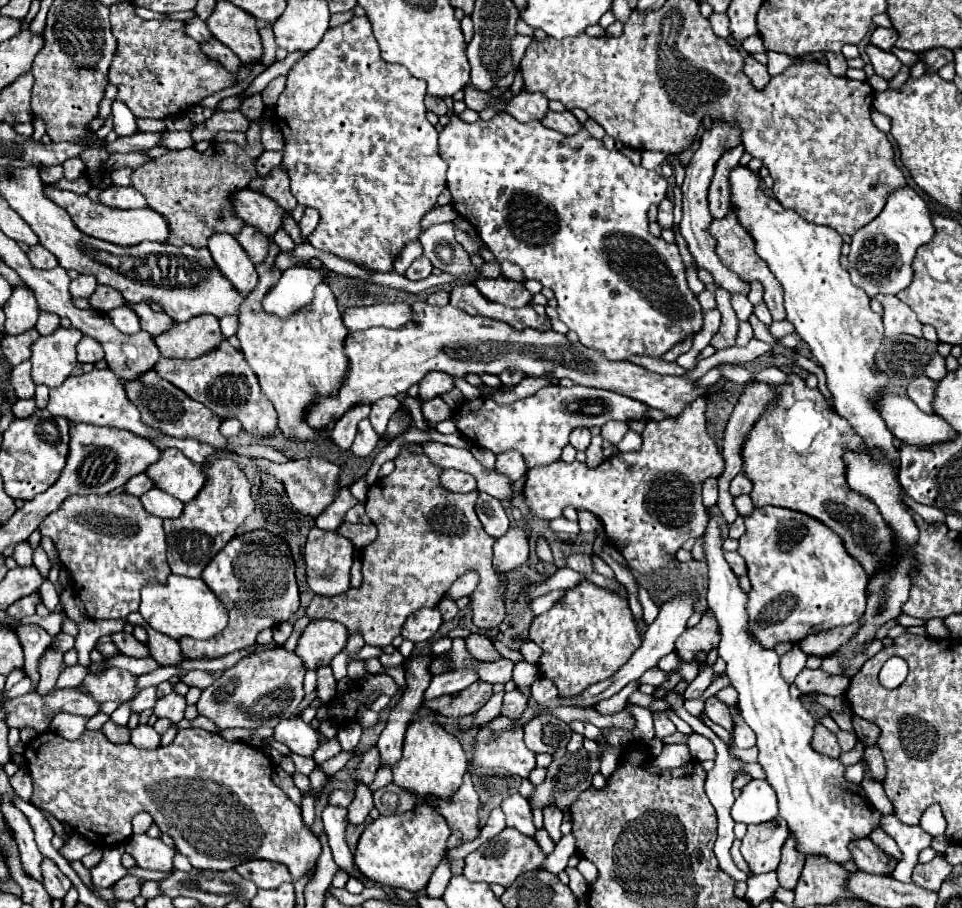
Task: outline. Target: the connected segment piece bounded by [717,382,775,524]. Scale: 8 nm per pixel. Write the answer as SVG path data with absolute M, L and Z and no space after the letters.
M755 382L755 384L751 384L751 386L747 386L745 388L745 392L741 394L741 398L739 398L739 402L737 402L737 406L735 406L735 410L733 410L733 414L731 414L731 418L729 418L729 424L727 424L727 428L725 428L725 442L723 442L723 458L725 458L725 470L723 470L723 474L719 476L719 508L721 508L721 512L723 512L723 516L725 516L725 520L731 524L731 522L735 522L735 518L737 518L737 512L735 512L735 508L733 508L733 496L729 494L729 482L741 472L741 468L743 468L743 460L741 460L741 444L743 444L743 440L745 440L745 436L747 436L747 432L753 428L753 424L755 424L755 420L759 420L761 418L761 414L763 414L763 408L767 406L767 402L771 400L775 396L775 392L771 390L771 386L769 384L763 384L763 382Z

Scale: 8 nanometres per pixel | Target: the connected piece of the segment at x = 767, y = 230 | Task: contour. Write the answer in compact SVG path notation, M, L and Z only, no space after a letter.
M747 166L733 168L729 180L731 206L737 208L739 222L751 232L757 254L769 264L771 272L783 286L787 320L795 326L801 340L809 344L811 354L823 368L827 390L833 394L835 412L849 420L853 432L865 444L865 450L847 450L843 454L847 484L855 494L867 496L893 530L893 564L877 570L867 584L867 622L861 622L853 638L823 658L821 664L821 670L827 674L845 676L847 664L855 656L867 652L877 630L903 612L903 604L909 598L913 576L919 566L913 556L919 528L915 518L909 514L909 506L901 498L899 450L893 444L897 438L889 432L881 412L877 410L877 400L887 392L885 386L889 384L889 376L879 372L875 364L875 354L885 338L883 316L871 310L869 296L861 288L855 288L849 272L841 268L839 258L843 238L839 232L827 226L809 224L797 212L787 210L777 200L765 196L759 188L759 178Z

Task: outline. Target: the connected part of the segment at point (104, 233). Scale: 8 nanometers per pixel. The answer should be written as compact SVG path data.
M47 186L45 194L71 214L75 226L81 232L85 232L89 236L95 236L95 238L101 238L105 242L117 244L117 246L135 246L135 244L141 244L143 240L165 242L169 232L171 232L169 226L167 226L167 220L163 216L159 216L155 210L151 210L151 208L143 208L143 210L117 210L117 208L109 208L105 204L95 204L85 194L65 192L65 190L57 190L57 188L51 188L51 186Z

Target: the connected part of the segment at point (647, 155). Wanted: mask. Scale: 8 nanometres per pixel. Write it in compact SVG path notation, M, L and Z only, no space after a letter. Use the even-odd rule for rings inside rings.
M643 152L643 160L641 160L641 164L645 166L645 168L657 168L661 162L665 162L665 152Z

